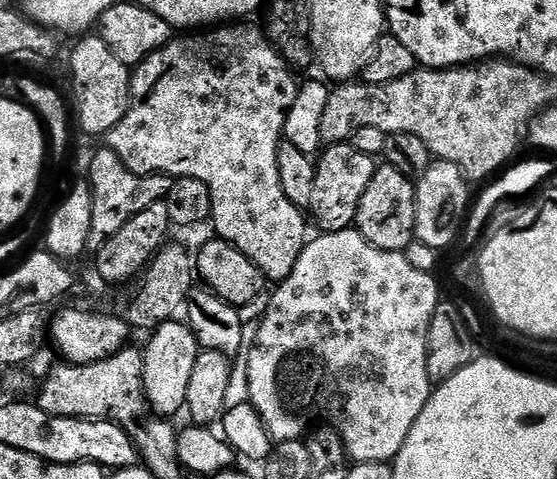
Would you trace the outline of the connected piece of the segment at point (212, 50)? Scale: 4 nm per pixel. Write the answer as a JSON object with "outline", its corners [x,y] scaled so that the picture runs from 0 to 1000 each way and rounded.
{"outline":[[[393,52],[384,61],[366,63],[363,69],[336,69],[330,81],[321,81],[321,77],[309,79],[307,88],[300,90],[289,102],[282,102],[269,115],[269,119],[260,125],[259,132],[250,134],[248,140],[241,142],[237,161],[235,161],[235,209],[232,211],[232,219],[228,221],[228,234],[224,236],[224,244],[221,251],[208,261],[199,273],[192,276],[189,284],[190,305],[205,319],[208,328],[223,340],[232,355],[242,365],[282,365],[294,363],[302,370],[312,370],[314,374],[352,374],[354,378],[366,384],[372,390],[373,403],[379,407],[379,436],[375,443],[375,466],[381,466],[386,472],[384,489],[391,493],[391,497],[400,499],[406,507],[415,507],[417,514],[424,518],[424,522],[431,524],[445,539],[454,553],[461,557],[461,562],[470,570],[474,585],[487,587],[487,582],[494,582],[492,587],[506,587],[519,578],[519,570],[526,570],[526,553],[533,553],[533,537],[540,537],[540,528],[544,526],[548,509],[553,505],[555,489],[551,491],[551,466],[553,459],[548,455],[544,459],[544,449],[537,443],[539,434],[531,430],[531,426],[522,424],[512,411],[512,403],[506,401],[504,395],[504,378],[499,374],[499,311],[504,292],[508,290],[508,261],[512,257],[512,244],[519,236],[519,228],[526,219],[526,211],[530,209],[530,194],[533,188],[533,171],[530,173],[530,165],[522,154],[526,154],[524,142],[519,138],[513,123],[508,121],[506,115],[501,113],[499,106],[494,104],[494,92],[487,88],[485,81],[479,79],[478,71],[470,63],[456,65],[451,56],[422,56],[429,52]]]}

